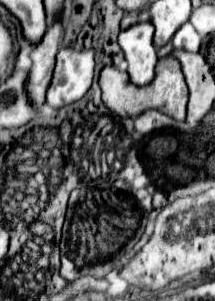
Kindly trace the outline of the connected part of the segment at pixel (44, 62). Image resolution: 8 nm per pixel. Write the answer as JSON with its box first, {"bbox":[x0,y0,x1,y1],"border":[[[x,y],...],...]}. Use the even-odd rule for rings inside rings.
{"bbox":[29,22,63,108],"border":[[[59,22],[51,24],[43,36],[43,40],[39,42],[39,46],[33,48],[31,52],[31,72],[29,72],[29,94],[35,102],[37,108],[43,106],[45,102],[45,90],[51,82],[51,74],[53,74],[53,66],[55,66],[55,54],[59,50],[59,42],[63,36],[63,26]]]}

